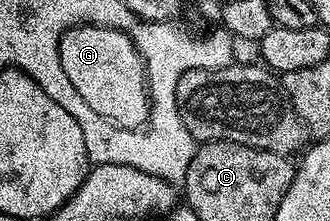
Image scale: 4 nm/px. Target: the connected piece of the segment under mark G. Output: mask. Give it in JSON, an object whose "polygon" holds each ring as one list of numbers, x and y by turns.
{"polygon":[[98,25,67,29,60,37,59,59,70,83,98,115,122,129,143,128,150,115,147,72,127,33]]}

